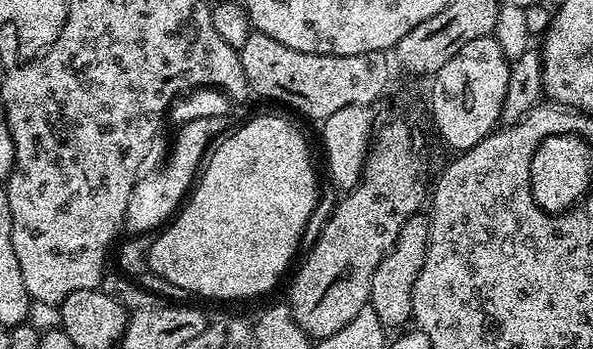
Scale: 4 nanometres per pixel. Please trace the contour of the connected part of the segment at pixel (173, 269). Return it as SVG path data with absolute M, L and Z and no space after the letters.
M255 116L248 124L241 125L232 136L226 136L218 141L219 145L214 145L215 153L213 148L209 159L202 165L201 175L189 199L180 207L174 219L158 233L160 236L156 235L152 239L147 262L152 273L156 272L161 279L168 280L173 287L180 288L183 292L196 292L197 295L208 296L211 300L247 300L250 296L265 295L282 278L283 271L290 266L291 259L295 256L295 251L300 250L303 231L317 203L315 168L311 165L311 152L307 149L306 138L283 116Z

